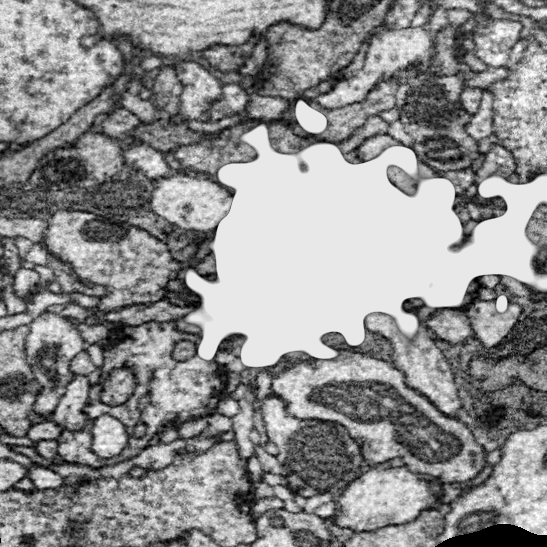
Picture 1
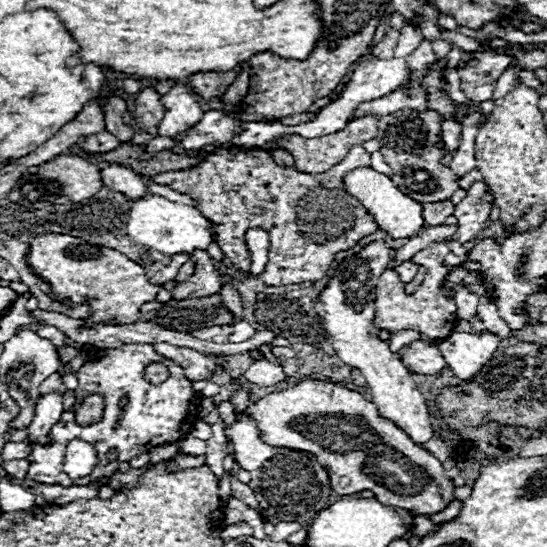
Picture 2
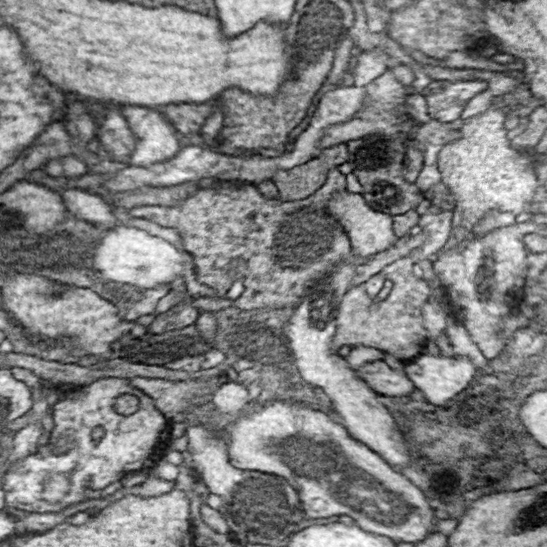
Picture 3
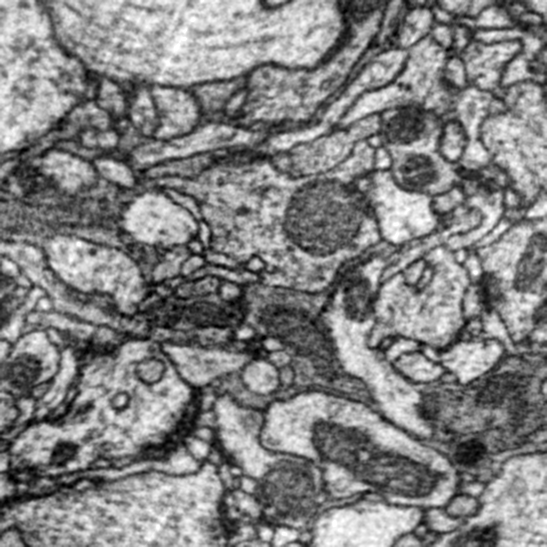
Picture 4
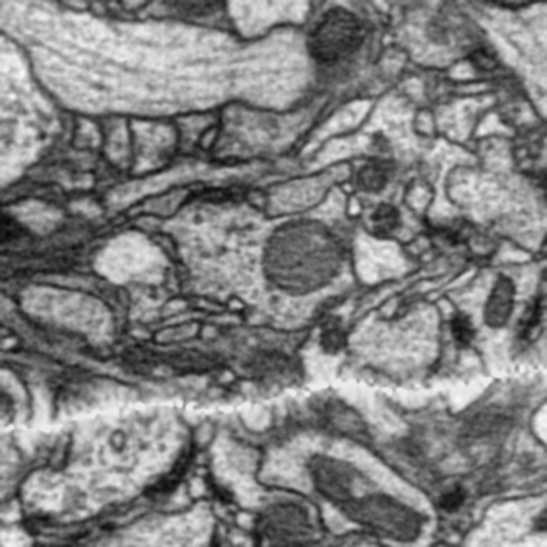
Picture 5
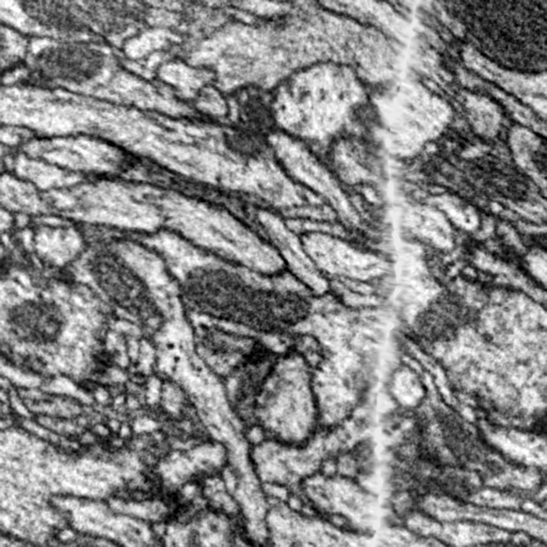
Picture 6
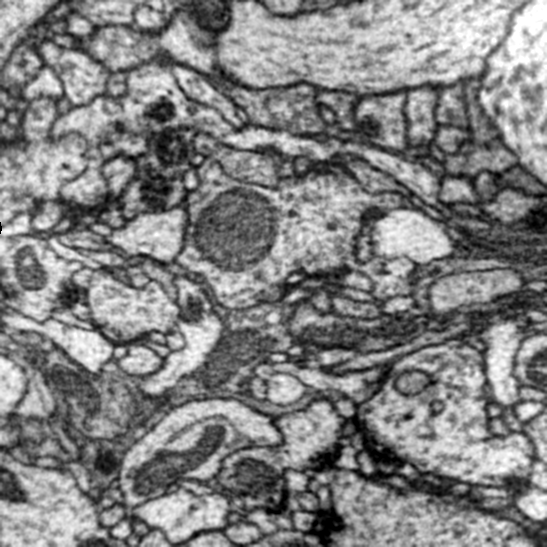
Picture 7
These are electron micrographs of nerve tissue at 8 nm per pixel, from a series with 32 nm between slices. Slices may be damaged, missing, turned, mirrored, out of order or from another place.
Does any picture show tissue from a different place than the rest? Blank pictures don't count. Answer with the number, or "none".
6

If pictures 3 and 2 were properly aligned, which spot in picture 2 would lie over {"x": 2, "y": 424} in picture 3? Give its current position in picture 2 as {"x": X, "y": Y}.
{"x": 27, "y": 387}

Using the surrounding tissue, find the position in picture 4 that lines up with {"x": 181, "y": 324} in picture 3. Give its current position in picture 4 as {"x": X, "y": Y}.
{"x": 203, "y": 290}

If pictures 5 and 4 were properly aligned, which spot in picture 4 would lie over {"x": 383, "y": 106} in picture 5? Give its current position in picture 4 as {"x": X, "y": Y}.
{"x": 414, "y": 56}

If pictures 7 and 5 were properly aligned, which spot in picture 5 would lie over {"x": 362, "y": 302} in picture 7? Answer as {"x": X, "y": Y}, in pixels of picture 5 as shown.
{"x": 172, "y": 327}

